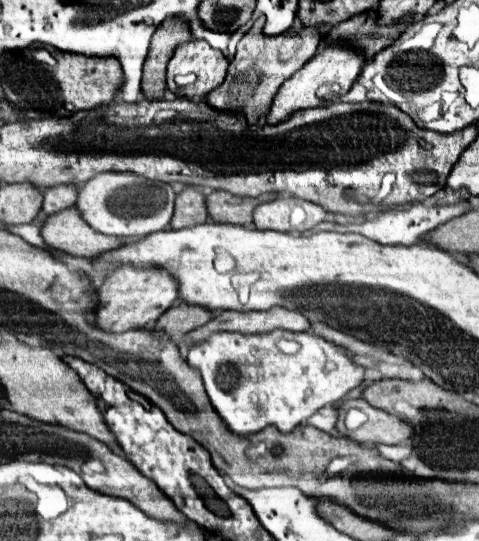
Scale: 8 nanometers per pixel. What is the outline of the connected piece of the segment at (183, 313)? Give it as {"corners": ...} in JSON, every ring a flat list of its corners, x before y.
{"corners":[[178,302,160,316,160,320,154,324,154,332,166,332,174,338,180,332,190,332,204,326,208,320,212,320,212,316,214,314,202,306]]}

